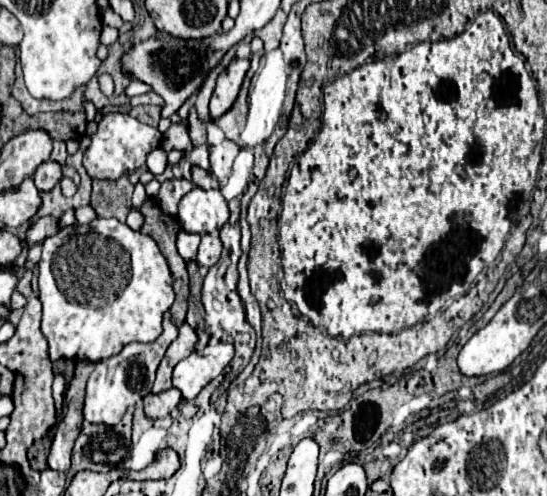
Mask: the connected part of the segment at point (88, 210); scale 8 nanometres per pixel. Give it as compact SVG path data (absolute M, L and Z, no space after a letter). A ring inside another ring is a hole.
M81 206L81 208L77 208L77 226L89 224L89 222L95 220L95 218L97 218L95 208L91 208L91 206Z

